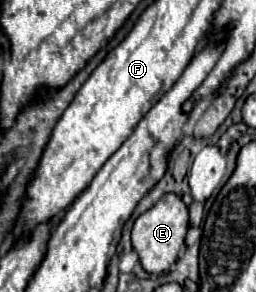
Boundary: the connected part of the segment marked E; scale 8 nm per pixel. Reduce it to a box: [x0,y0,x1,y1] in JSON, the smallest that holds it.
[132,192,190,274]

